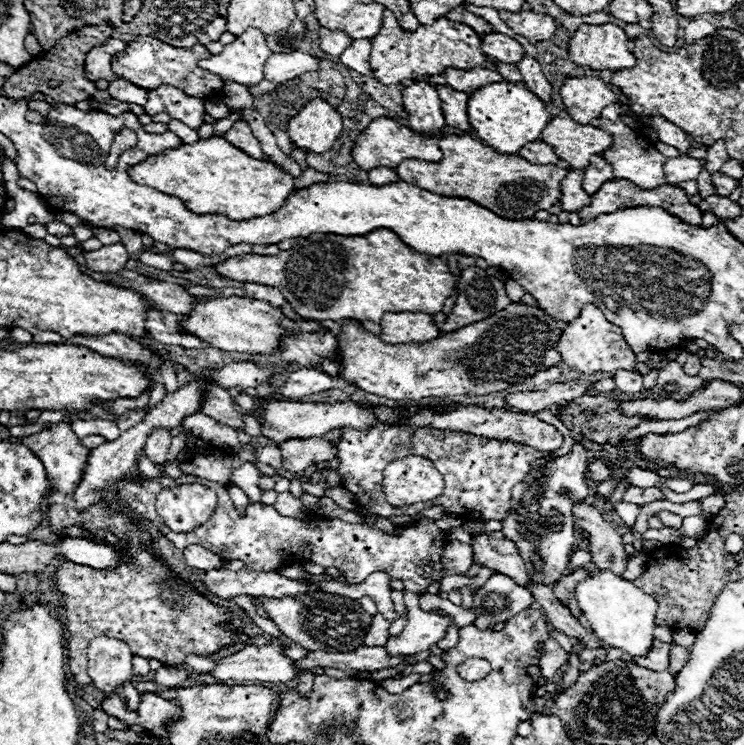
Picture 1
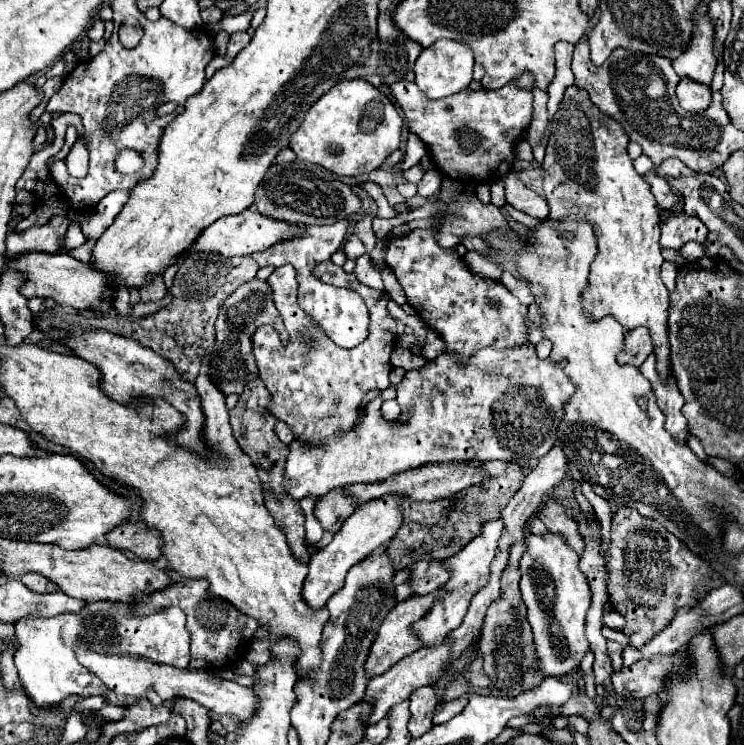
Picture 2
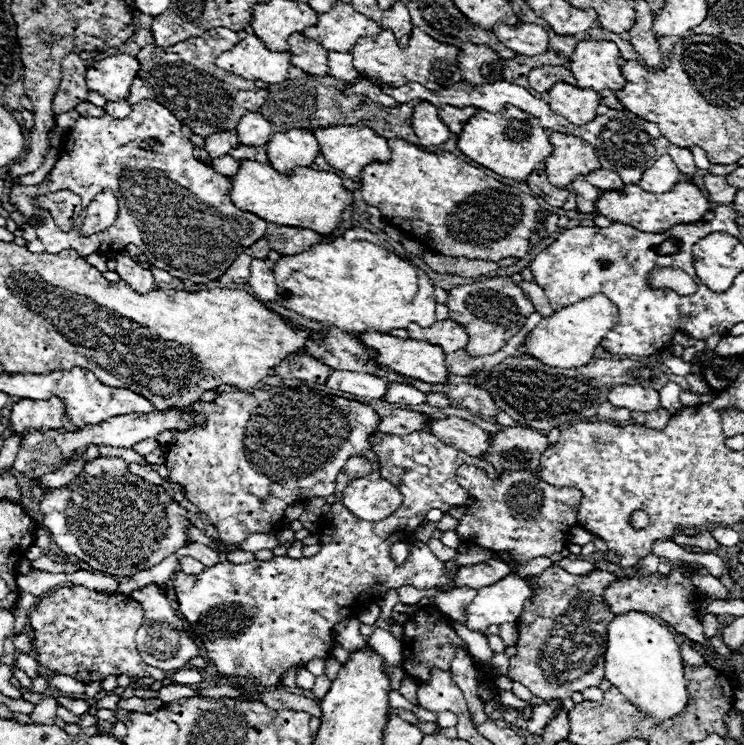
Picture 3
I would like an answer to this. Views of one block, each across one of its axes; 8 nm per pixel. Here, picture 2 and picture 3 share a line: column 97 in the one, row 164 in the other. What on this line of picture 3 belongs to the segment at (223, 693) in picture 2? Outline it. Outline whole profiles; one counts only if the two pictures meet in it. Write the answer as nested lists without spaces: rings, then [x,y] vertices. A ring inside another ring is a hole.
[[[662,156],[654,162],[654,166],[650,166],[642,174],[642,180],[638,182],[638,186],[646,192],[660,194],[660,192],[670,192],[674,184],[686,182],[686,180],[690,180],[690,176],[682,174],[670,156]]]

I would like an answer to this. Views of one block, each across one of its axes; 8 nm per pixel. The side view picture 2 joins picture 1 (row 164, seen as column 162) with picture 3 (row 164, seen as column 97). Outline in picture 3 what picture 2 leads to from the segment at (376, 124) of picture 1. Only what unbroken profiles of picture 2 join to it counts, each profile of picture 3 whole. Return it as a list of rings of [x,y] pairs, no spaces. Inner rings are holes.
[[[328,126],[322,130],[314,130],[314,136],[318,140],[320,152],[324,154],[326,162],[338,168],[346,178],[352,178],[356,182],[360,180],[360,172],[366,164],[370,164],[372,160],[386,162],[390,158],[386,140],[382,136],[376,136],[376,132],[366,126]]]

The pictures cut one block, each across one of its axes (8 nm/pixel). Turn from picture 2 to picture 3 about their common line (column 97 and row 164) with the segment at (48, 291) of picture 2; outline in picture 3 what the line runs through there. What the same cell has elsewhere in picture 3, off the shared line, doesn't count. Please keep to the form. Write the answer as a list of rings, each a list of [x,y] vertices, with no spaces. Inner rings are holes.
[[[294,128],[274,134],[272,140],[266,144],[266,154],[274,170],[292,174],[296,166],[310,166],[320,154],[320,146],[310,130]]]

